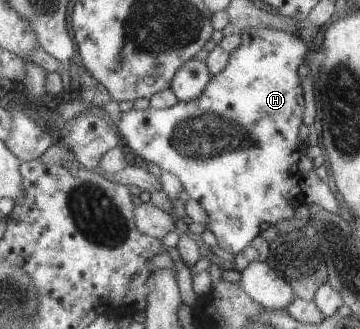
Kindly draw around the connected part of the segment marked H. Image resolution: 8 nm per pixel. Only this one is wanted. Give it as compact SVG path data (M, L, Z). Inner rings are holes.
M255 27L244 28L241 31L242 44L240 48L236 48L231 53L228 67L224 72L220 72L218 75L214 75L210 84L208 84L207 90L204 90L204 94L197 100L191 102L180 101L177 106L168 109L156 109L148 108L148 110L139 110L134 108L130 112L123 114L119 129L121 137L127 142L127 145L132 149L134 153L139 155L142 159L157 165L162 172L170 172L176 174L185 187L185 192L189 197L198 200L204 210L208 212L208 225L206 228L210 230L218 240L217 249L219 253L226 256L236 256L240 252L244 252L247 246L254 240L254 236L258 235L258 226L262 222L266 224L274 225L278 218L284 218L284 220L290 220L294 216L294 208L302 202L302 194L300 194L300 188L298 188L298 182L300 182L300 172L298 172L298 158L302 156L302 152L306 148L302 148L300 140L298 140L298 126L302 122L302 110L304 110L304 100L302 100L302 88L300 88L300 78L296 74L298 66L304 62L306 54L309 53L311 48L306 48L306 44L296 36L296 30L290 32L290 30L280 31L279 29L269 27Z

